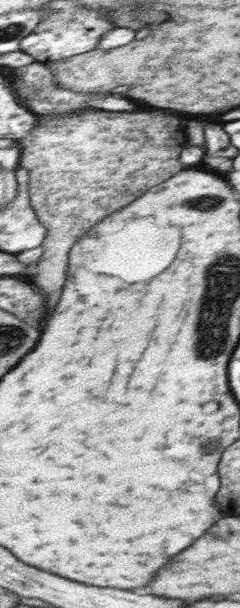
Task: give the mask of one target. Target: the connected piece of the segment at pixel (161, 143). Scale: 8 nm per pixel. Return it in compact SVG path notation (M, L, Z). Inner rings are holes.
M85 109L66 115L45 115L39 121L39 125L31 131L29 137L21 139L23 145L21 166L31 171L32 197L34 207L38 211L38 217L46 225L49 232L44 242L46 253L40 260L32 280L41 288L45 296L53 295L55 291L63 289L69 279L69 259L75 245L91 231L99 226L99 223L109 217L115 211L121 211L123 207L129 207L133 201L137 201L141 195L161 183L167 181L167 177L175 177L183 171L181 153L187 141L185 127L179 117L175 115L151 115L151 113L115 113L101 109ZM167 147L177 147L177 159L179 163L173 163L167 169Z

